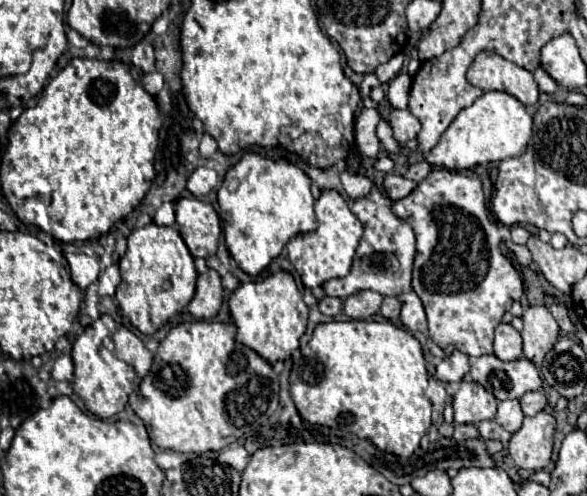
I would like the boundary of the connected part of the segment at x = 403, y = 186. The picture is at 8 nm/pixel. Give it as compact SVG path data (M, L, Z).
M387 174L383 184L385 184L387 196L389 196L393 202L405 198L405 196L415 188L415 182L413 182L413 180L407 180L407 178L397 176L397 174Z

